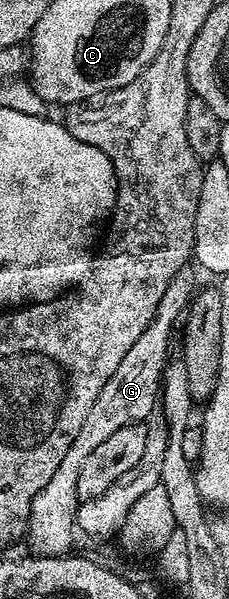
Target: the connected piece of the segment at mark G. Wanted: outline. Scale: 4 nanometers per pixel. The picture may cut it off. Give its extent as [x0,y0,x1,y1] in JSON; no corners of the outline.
[26,265,197,556]

